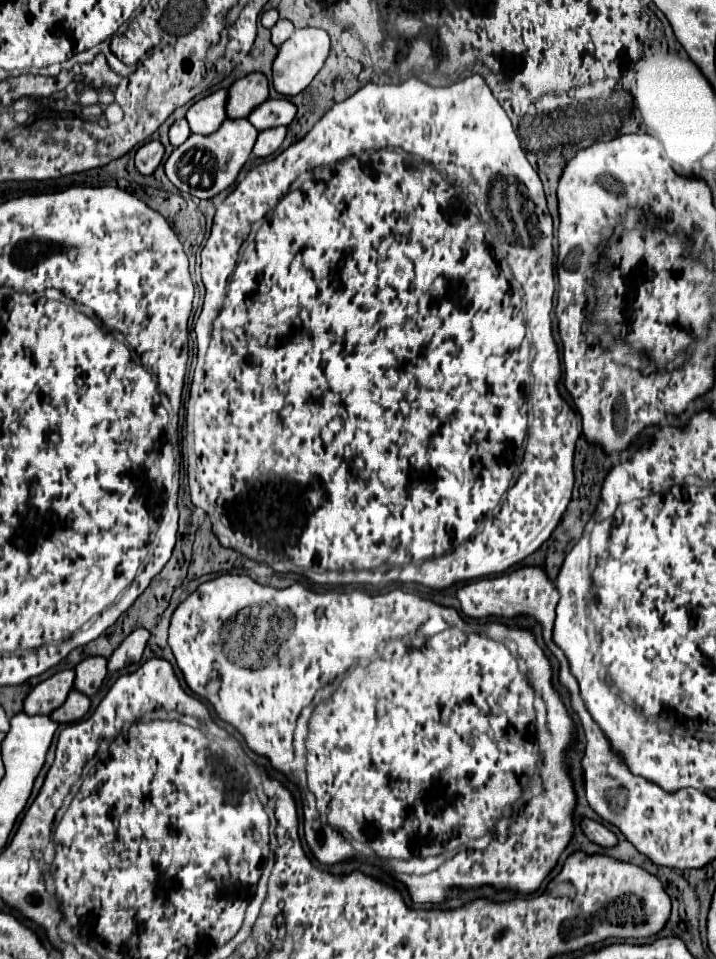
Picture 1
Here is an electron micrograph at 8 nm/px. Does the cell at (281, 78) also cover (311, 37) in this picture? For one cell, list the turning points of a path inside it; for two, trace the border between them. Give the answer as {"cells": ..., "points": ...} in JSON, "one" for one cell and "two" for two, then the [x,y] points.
{"cells":"one","points":[[294,60]]}

